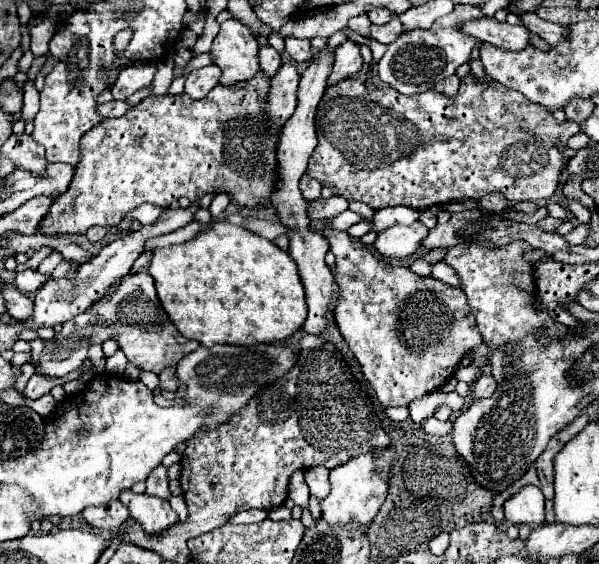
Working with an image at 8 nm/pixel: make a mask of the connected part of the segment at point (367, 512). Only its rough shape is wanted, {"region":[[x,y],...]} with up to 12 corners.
{"region":[[373,455],[331,469],[321,499],[329,525],[365,533],[387,497]]}

